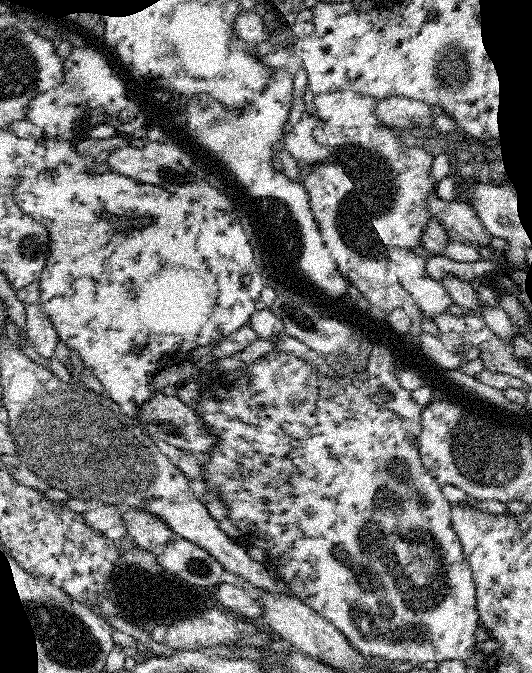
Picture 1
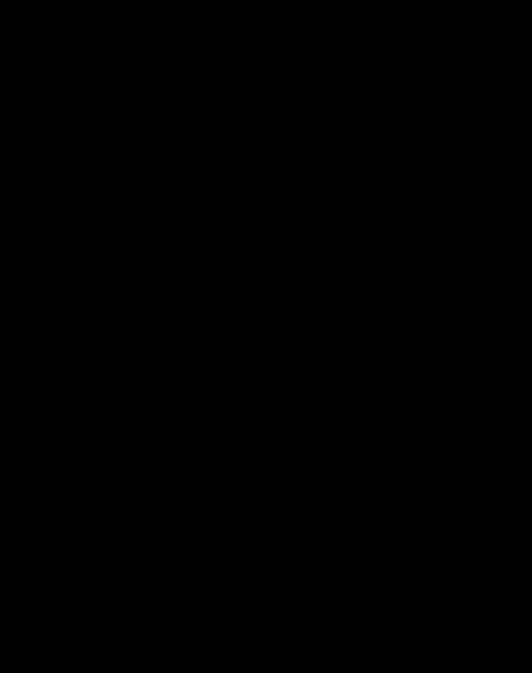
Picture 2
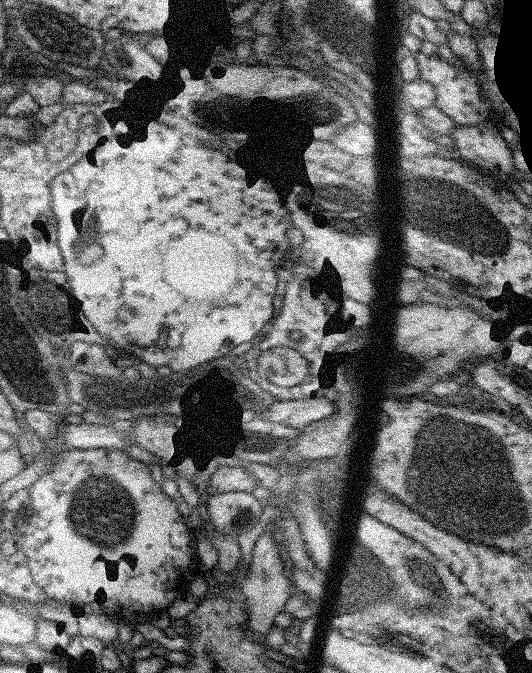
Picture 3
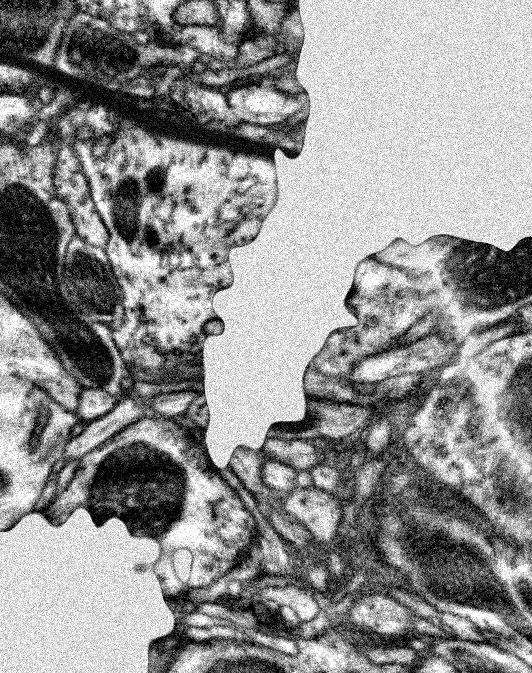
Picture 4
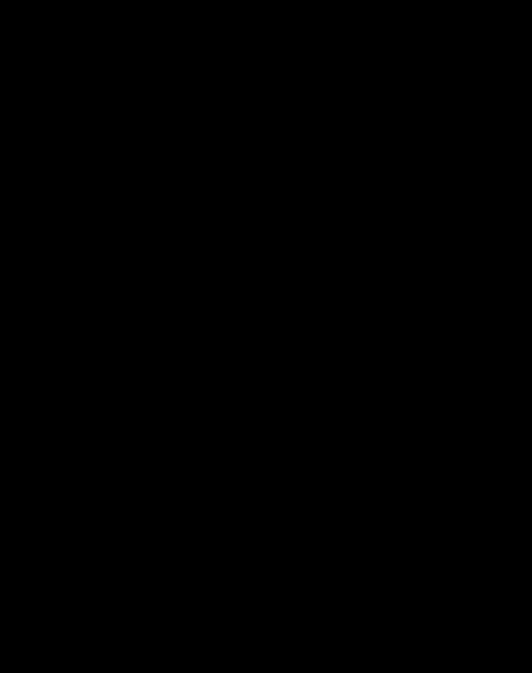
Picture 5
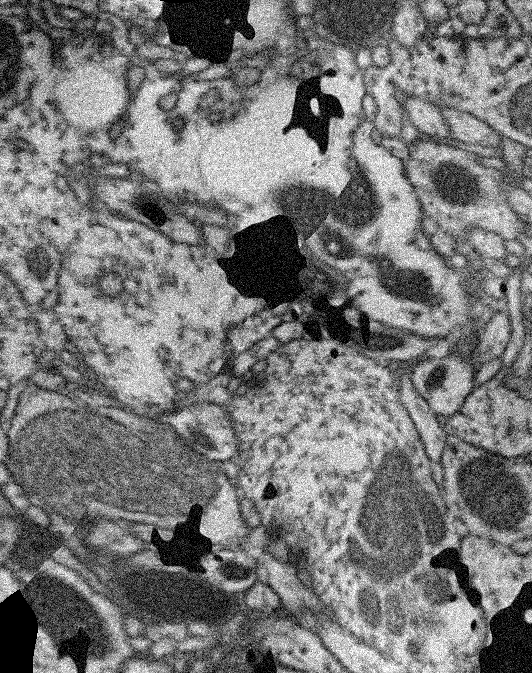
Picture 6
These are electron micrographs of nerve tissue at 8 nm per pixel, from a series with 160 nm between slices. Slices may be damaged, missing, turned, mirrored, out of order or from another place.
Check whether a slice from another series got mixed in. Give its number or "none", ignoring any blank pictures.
none

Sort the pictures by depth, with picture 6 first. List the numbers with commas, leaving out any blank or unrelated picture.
6, 1, 3, 4

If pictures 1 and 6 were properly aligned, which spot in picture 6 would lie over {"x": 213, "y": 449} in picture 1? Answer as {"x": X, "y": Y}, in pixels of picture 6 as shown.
{"x": 266, "y": 452}

